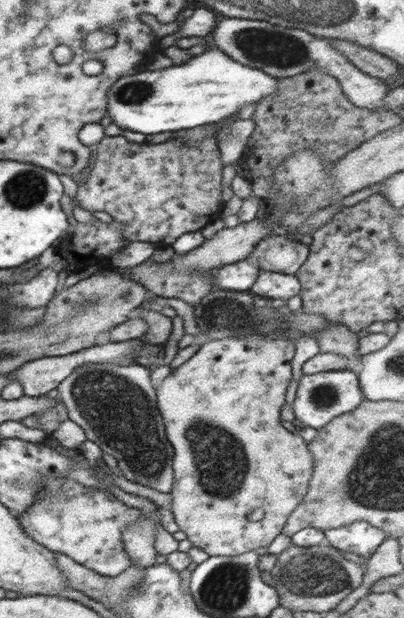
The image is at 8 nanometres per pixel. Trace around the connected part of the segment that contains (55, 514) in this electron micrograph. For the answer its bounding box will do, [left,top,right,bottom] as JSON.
[18,477,143,576]

